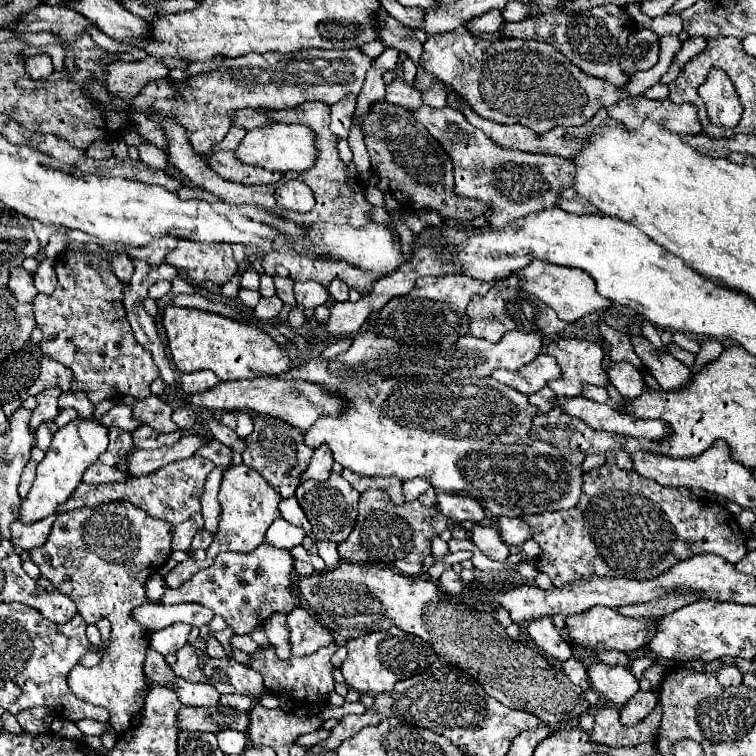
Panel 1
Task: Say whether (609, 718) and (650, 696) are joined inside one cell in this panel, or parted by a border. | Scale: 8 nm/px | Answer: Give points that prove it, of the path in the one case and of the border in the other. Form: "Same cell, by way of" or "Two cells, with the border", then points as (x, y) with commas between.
Two cells, with the border (620, 707), (620, 722), (626, 726), (633, 726), (640, 723), (659, 705)

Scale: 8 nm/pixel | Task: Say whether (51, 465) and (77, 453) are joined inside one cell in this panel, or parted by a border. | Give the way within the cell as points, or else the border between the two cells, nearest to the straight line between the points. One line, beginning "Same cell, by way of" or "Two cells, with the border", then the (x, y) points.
Same cell, by way of (64, 457)

